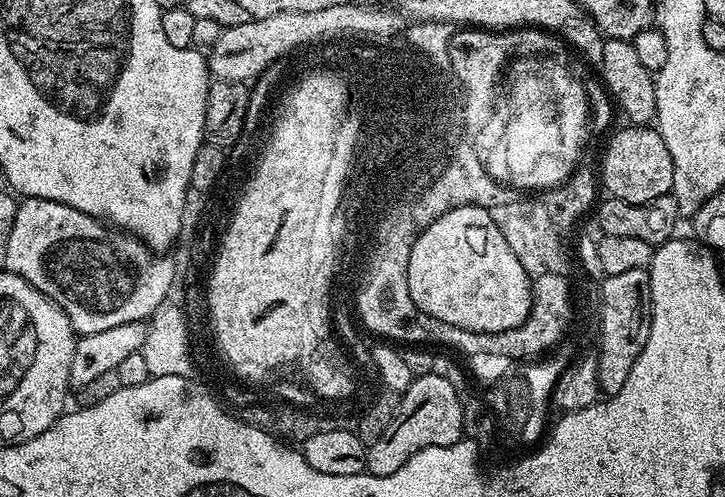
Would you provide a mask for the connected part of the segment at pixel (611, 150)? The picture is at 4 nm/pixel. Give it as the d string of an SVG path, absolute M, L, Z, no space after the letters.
M625 126L612 136L604 152L604 184L609 197L624 200L628 204L645 204L659 196L671 193L674 182L674 162L666 142L652 126Z

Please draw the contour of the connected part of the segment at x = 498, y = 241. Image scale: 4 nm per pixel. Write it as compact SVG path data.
M466 205L461 208L450 210L446 214L439 216L432 225L426 226L426 228L422 230L420 236L413 244L413 249L410 250L408 282L409 296L421 313L442 319L443 322L448 322L451 326L458 326L462 330L474 332L512 330L526 322L527 315L530 314L531 310L532 280L529 274L523 269L522 263L518 262L518 258L514 256L514 251L510 250L510 246L506 244L506 238L502 236L501 230L498 230L498 226L492 221L489 209L482 208L478 205Z

